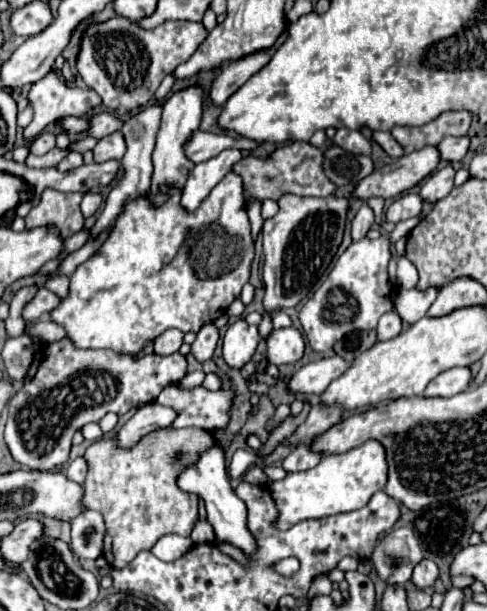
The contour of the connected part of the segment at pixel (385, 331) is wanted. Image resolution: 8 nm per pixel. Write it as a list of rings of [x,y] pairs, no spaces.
[[[384,313],[380,317],[380,323],[378,323],[378,341],[388,341],[396,335],[400,335],[402,331],[402,319],[398,317],[398,313]]]

